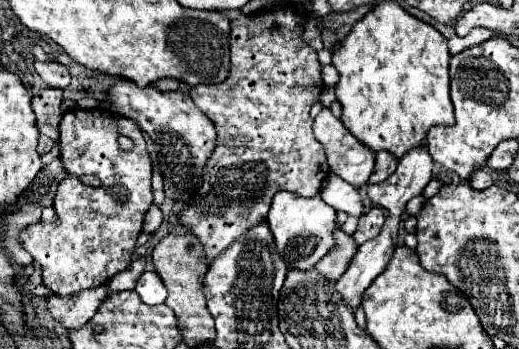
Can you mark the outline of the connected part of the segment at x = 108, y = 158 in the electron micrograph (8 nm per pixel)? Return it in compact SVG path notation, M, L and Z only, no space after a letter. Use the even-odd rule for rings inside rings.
M74 110L64 114L60 122L60 158L66 166L68 178L60 182L54 198L54 210L58 214L58 220L54 224L36 222L28 226L20 236L20 244L32 254L34 262L42 266L44 284L58 296L70 296L86 288L108 284L114 274L126 270L126 266L132 262L132 252L136 248L138 234L142 232L144 216L154 202L150 186L152 162L146 150L142 130L136 126L136 122L110 110ZM120 136L128 136L134 142L134 148L122 150L118 144ZM82 174L96 174L102 186L92 188L82 184L78 180L78 176Z

